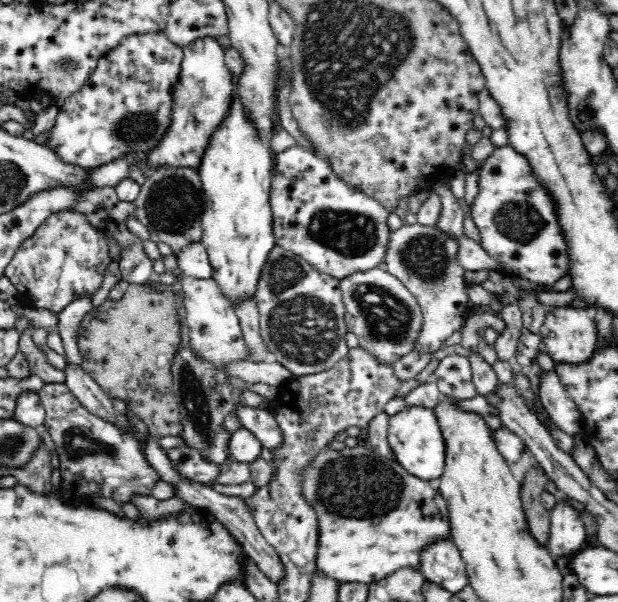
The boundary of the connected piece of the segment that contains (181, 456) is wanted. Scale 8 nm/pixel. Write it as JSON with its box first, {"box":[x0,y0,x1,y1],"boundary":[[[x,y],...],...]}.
{"box":[167,445,222,484],"boundary":[[[188,445],[167,449],[167,454],[173,466],[192,481],[208,484],[221,474],[222,466]]]}

